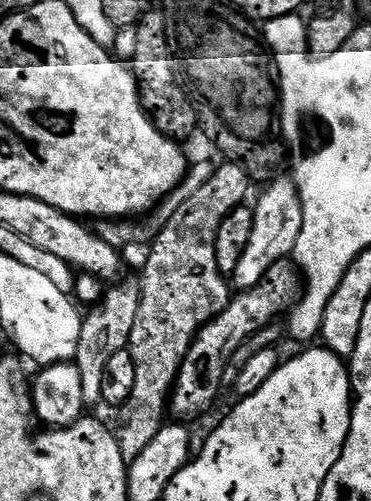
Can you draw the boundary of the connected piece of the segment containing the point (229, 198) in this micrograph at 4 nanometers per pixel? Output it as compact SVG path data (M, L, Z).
M222 164L217 166L208 183L176 211L176 215L172 216L148 249L150 258L142 269L142 277L140 276L140 311L136 311L136 324L132 327L128 346L132 363L136 363L136 380L132 386L132 395L128 395L128 399L120 407L119 413L122 414L118 417L118 425L116 424L118 442L127 463L135 461L140 451L144 451L144 447L148 447L148 443L152 443L152 439L156 439L156 435L162 430L168 417L174 382L178 380L178 372L184 355L188 355L188 347L194 342L196 334L216 315L220 315L224 307L228 307L232 296L231 282L227 274L220 271L220 263L216 263L216 231L220 231L220 223L228 219L231 211L247 200L252 178L240 164Z

